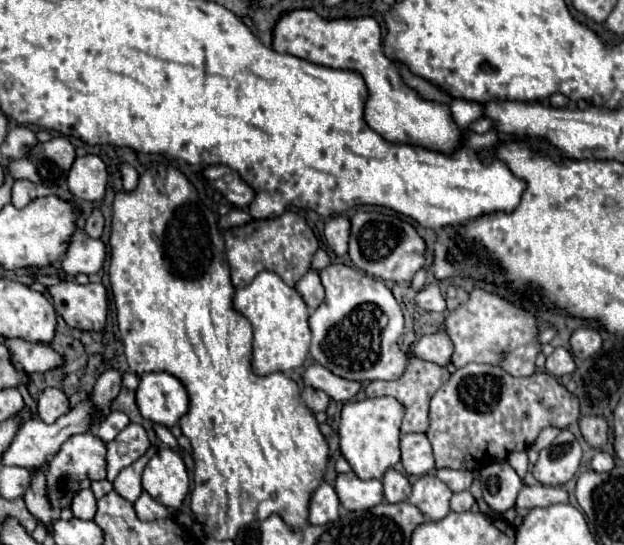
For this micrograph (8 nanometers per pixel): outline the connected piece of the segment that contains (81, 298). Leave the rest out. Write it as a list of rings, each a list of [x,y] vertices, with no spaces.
[[[62,281],[60,285],[50,287],[50,295],[56,311],[70,327],[80,331],[104,331],[108,301],[102,283],[80,285],[74,281]]]

